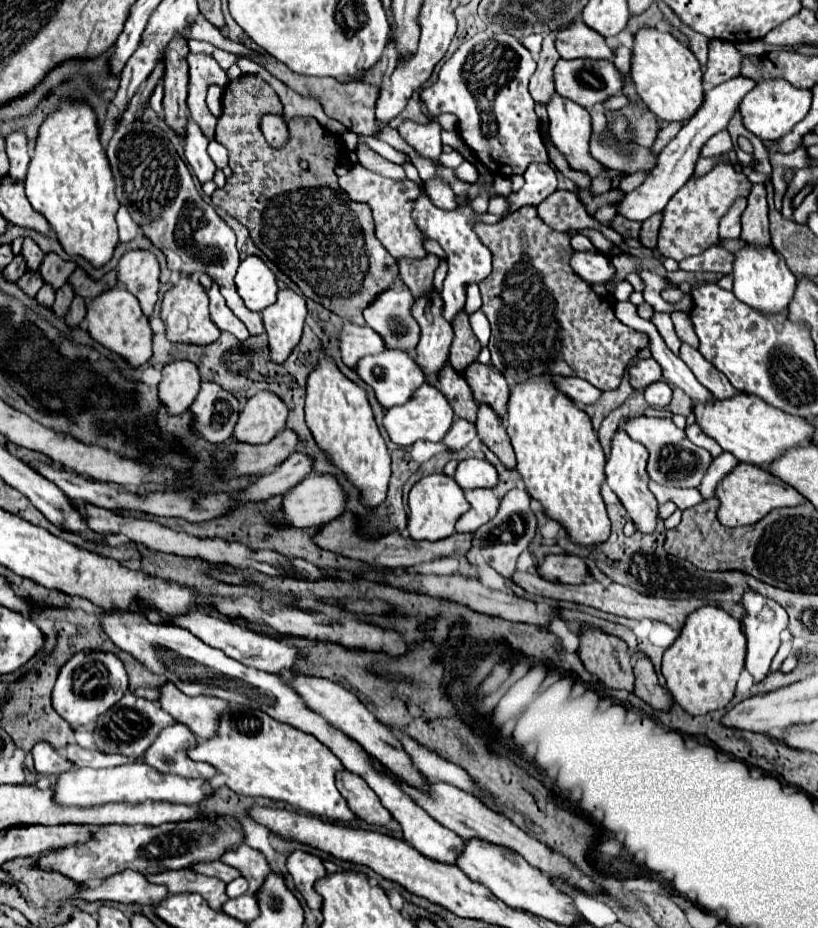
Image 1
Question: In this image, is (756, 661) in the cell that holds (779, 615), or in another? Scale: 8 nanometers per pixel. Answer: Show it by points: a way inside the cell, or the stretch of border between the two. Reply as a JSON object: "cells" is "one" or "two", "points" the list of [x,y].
{"cells":"one","points":[[771,632]]}

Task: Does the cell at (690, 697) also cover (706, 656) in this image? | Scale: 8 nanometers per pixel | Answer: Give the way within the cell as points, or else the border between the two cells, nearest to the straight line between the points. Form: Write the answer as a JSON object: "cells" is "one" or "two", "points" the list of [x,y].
{"cells":"one","points":[[694,693],[684,672]]}

